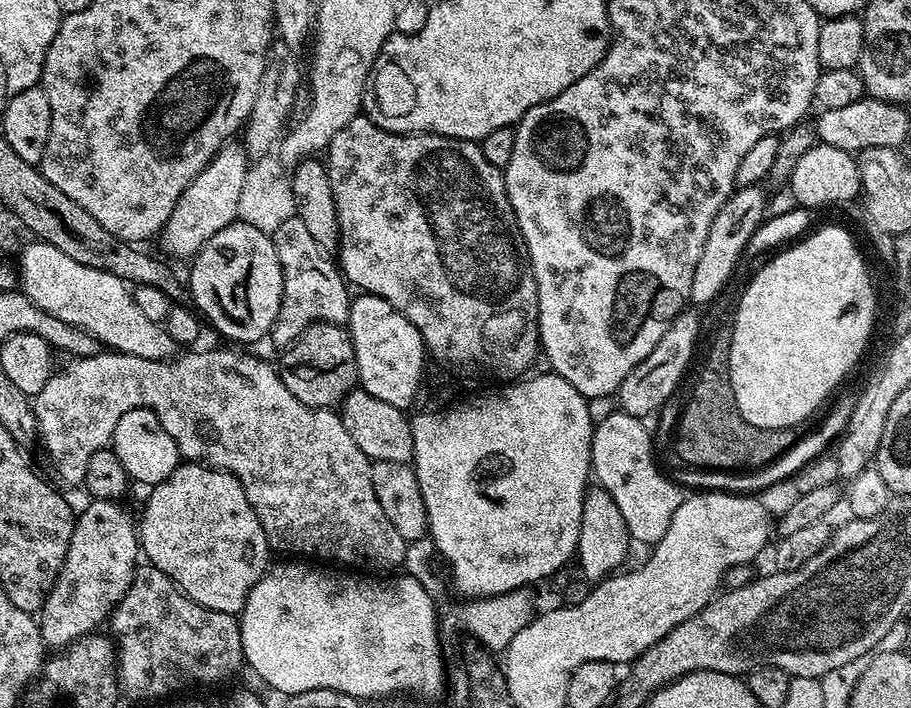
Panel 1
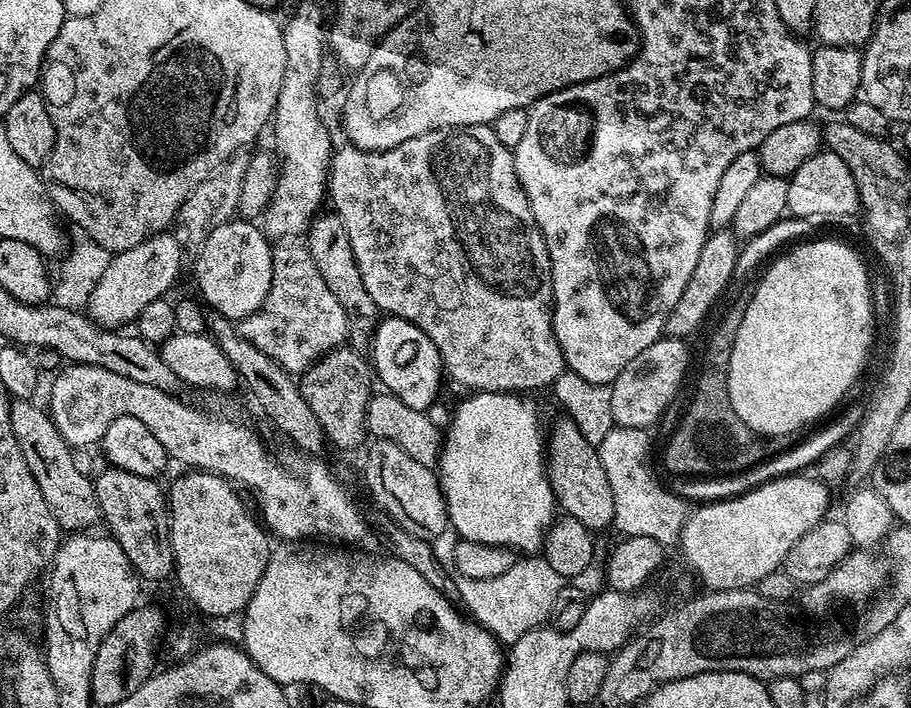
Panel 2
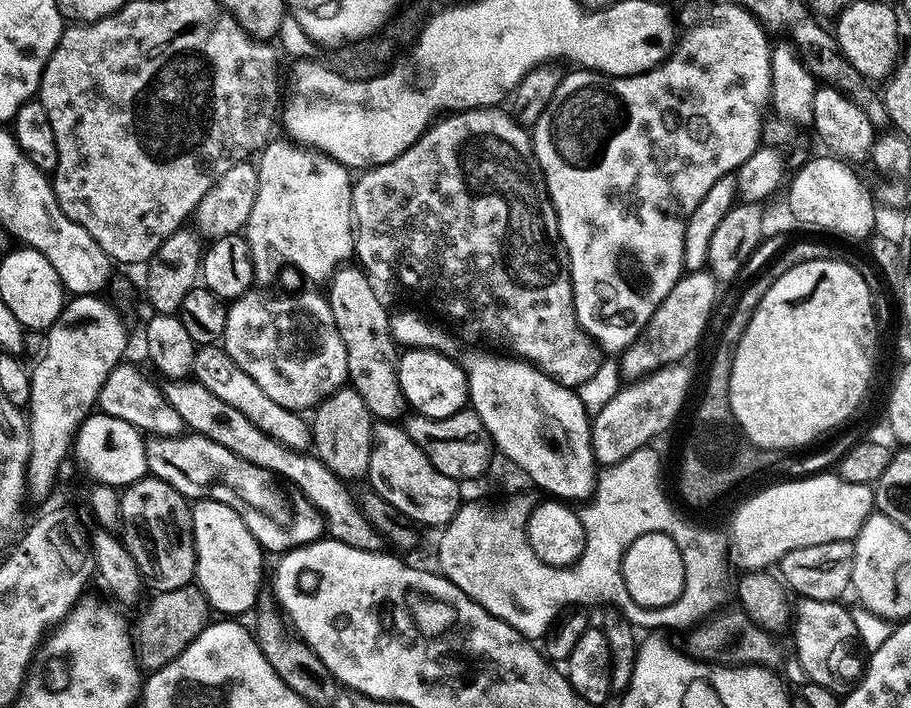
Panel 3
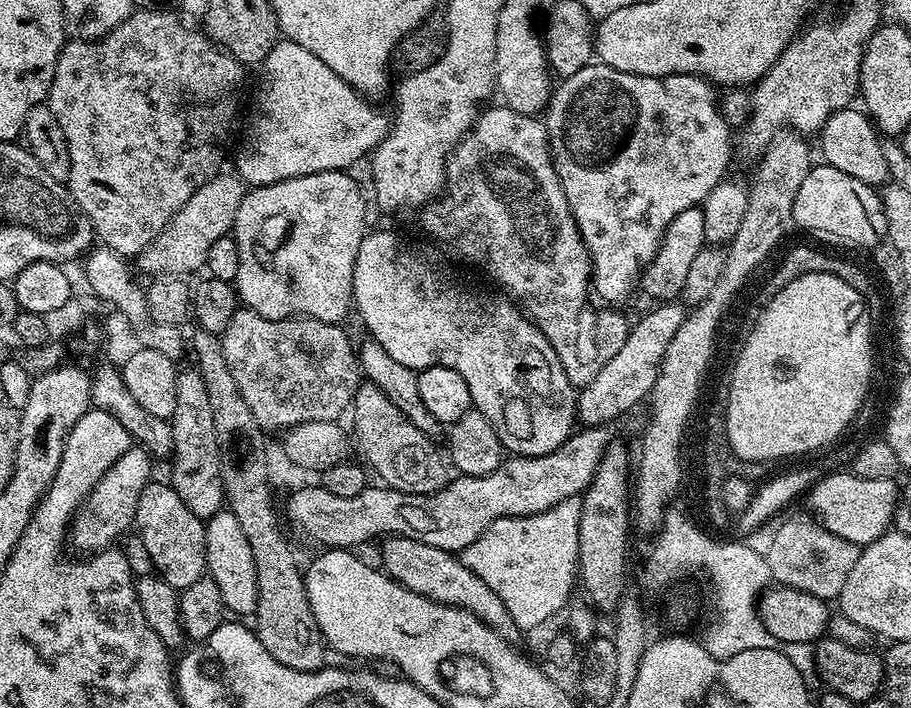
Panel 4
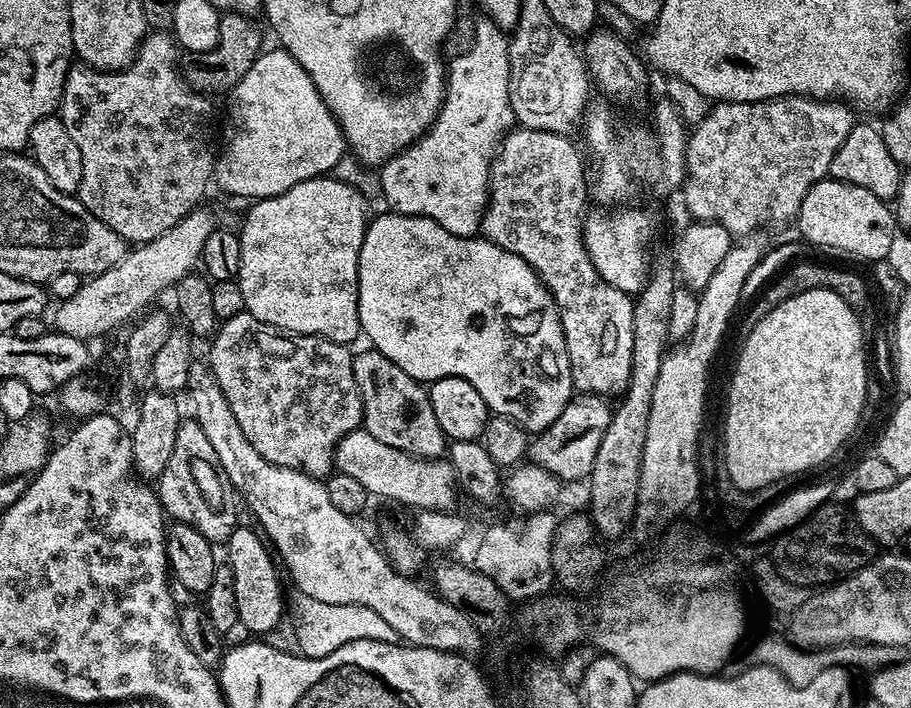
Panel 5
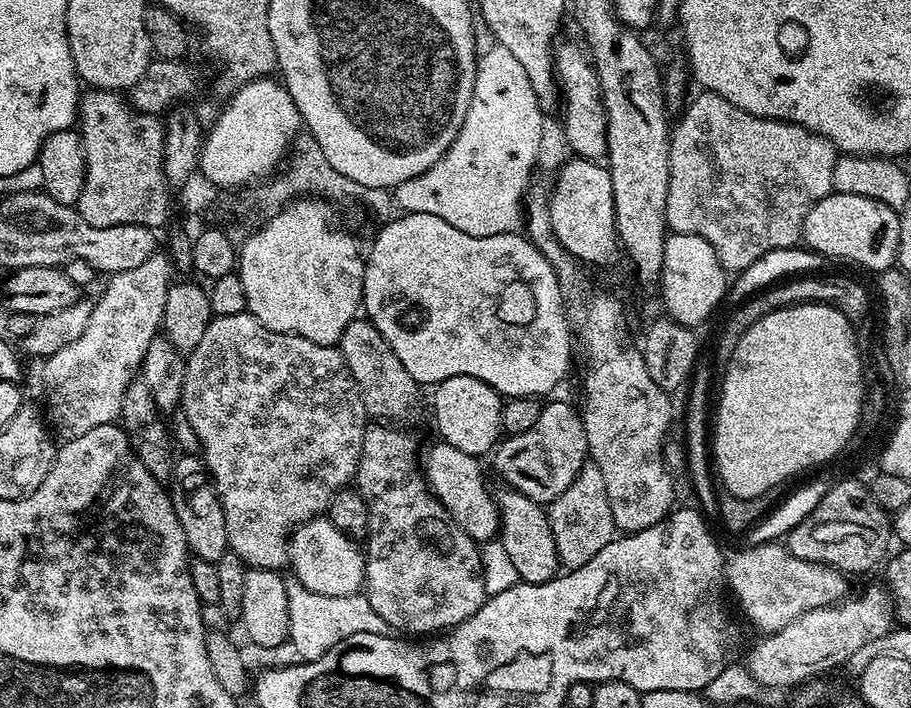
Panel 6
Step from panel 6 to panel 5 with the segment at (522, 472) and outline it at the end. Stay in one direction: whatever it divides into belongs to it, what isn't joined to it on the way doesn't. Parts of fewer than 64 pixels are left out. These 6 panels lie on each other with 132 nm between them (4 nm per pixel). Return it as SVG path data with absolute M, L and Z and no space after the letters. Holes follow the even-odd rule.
M576 394L566 407L542 432L531 437L526 456L539 468L554 473L561 481L587 477L594 466L594 454L598 454L598 442L610 422L613 409L603 395Z

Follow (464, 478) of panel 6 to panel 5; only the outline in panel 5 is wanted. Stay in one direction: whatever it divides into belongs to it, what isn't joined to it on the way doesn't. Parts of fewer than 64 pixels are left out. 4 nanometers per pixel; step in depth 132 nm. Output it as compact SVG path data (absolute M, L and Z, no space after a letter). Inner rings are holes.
M363 426L337 442L334 468L341 476L355 478L368 491L369 497L397 500L411 510L447 512L455 505L452 503L458 495L455 472L447 459L428 460L425 456L411 456L409 452L386 446L386 442L378 442L378 438L374 438L374 434L370 434Z

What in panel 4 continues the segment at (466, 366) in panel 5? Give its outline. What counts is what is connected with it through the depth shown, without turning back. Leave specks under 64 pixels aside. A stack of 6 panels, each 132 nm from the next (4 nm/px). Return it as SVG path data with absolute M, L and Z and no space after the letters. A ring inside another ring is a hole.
M369 231L362 238L362 246L358 246L352 298L355 311L360 311L368 327L367 335L403 366L415 370L430 366L458 370L458 374L466 378L466 386L470 386L474 407L486 414L495 426L505 453L514 456L550 454L561 448L577 427L578 392L573 381L566 378L566 370L562 370L562 362L546 334L525 316L518 304L507 295L499 295L459 288L434 249L400 244L392 232Z

